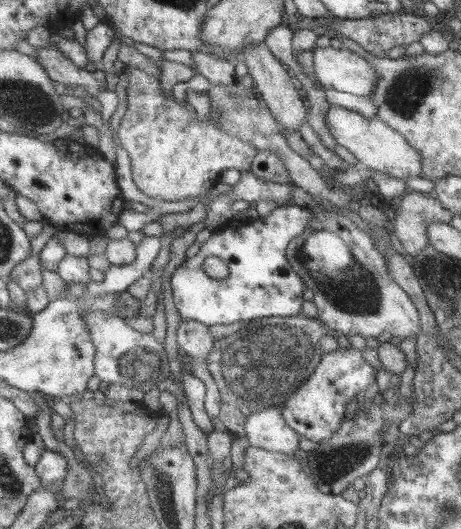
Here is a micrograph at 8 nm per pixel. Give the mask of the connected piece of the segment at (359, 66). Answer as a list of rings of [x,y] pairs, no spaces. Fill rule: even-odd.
[[[314,47],[313,71],[322,87],[348,92],[354,96],[371,96],[377,84],[377,72],[365,59],[342,47]]]

